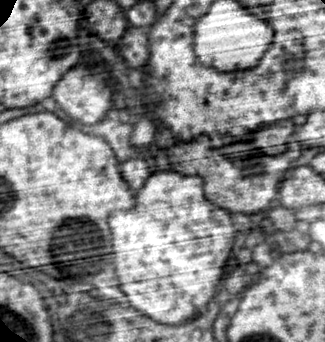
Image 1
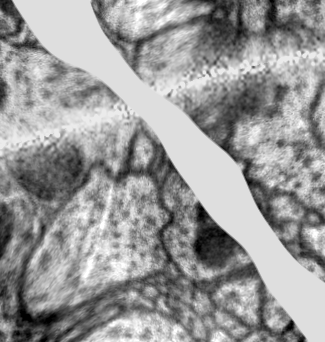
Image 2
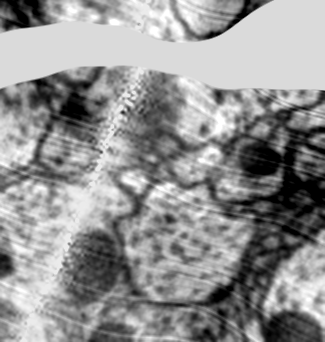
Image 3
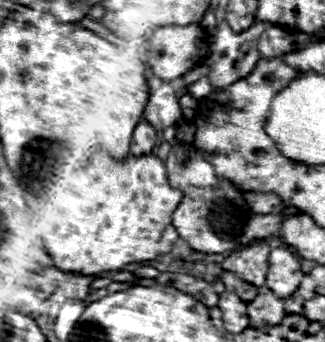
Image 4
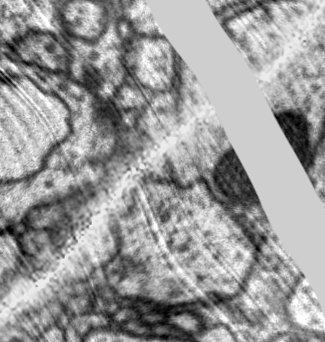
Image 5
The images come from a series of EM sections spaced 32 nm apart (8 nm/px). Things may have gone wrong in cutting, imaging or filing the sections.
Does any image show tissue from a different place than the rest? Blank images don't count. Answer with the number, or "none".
none

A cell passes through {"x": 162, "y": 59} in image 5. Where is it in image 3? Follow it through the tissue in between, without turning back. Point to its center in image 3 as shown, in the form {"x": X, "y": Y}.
{"x": 61, "y": 150}

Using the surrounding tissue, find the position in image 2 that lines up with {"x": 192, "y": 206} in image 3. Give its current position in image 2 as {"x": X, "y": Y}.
{"x": 146, "y": 221}

